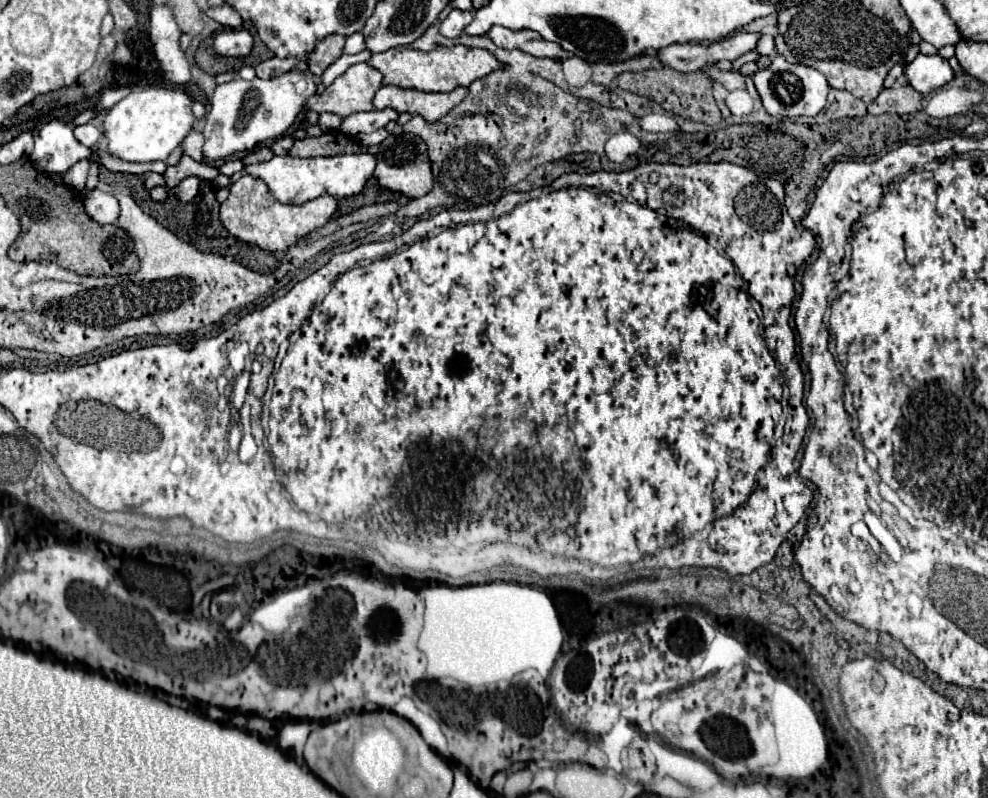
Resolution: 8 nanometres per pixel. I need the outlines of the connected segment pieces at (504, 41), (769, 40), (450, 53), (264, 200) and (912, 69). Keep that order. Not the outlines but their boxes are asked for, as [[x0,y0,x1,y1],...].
[[488,27,572,59],[754,35,776,57],[368,47,502,91],[220,175,336,253],[906,55,954,95]]

